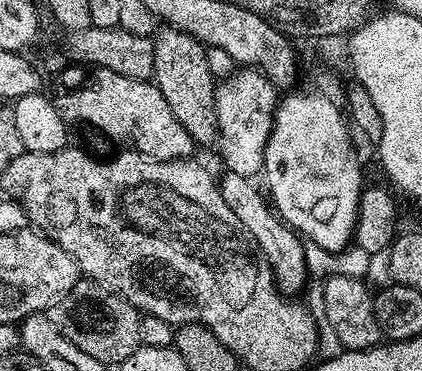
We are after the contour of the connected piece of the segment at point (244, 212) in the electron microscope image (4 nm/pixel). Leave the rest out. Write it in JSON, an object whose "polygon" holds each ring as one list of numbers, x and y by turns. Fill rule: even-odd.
{"polygon":[[230,171,224,174,218,182,218,187,225,203,229,203,233,215,241,219,245,231,249,231,249,235,257,239,265,259,269,259,269,267,275,273,275,282,279,284,279,290,284,295,299,295,303,284,307,281,307,253,303,250,304,238,275,212,264,190,260,186,259,190,252,178,242,177]]}

